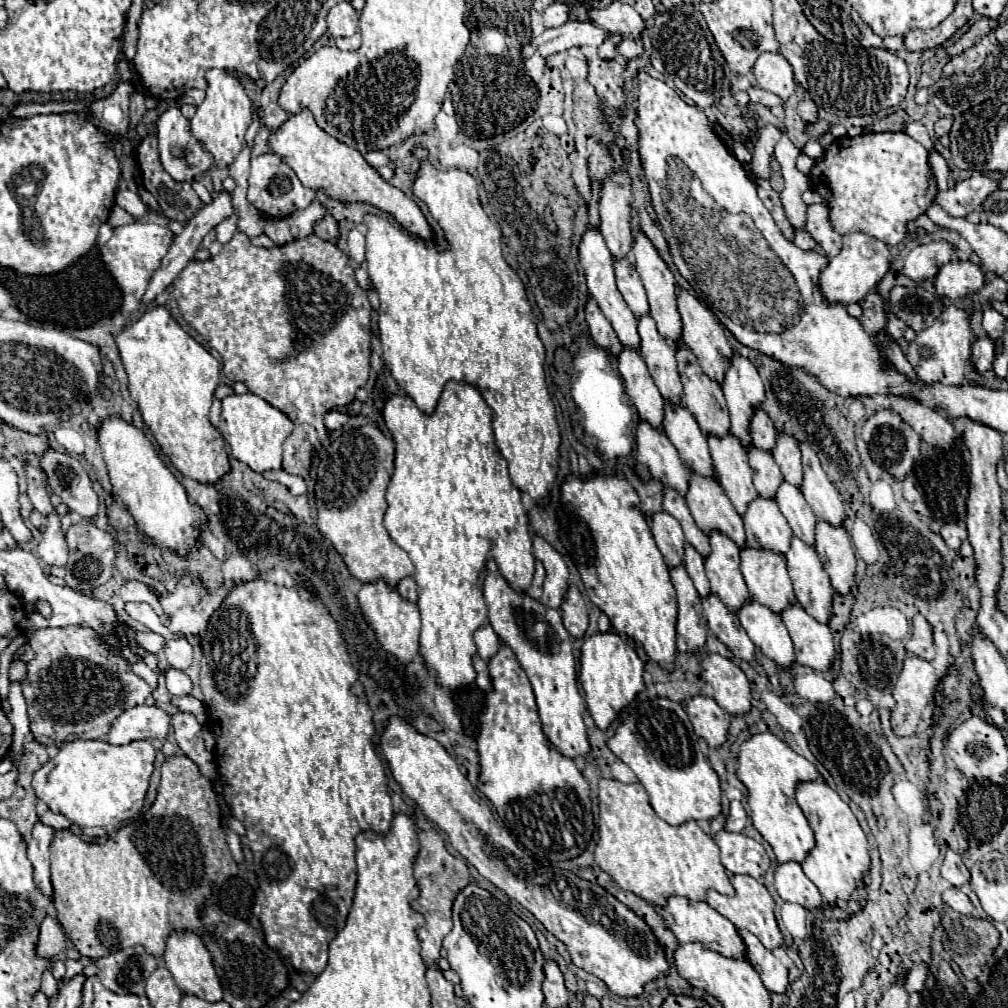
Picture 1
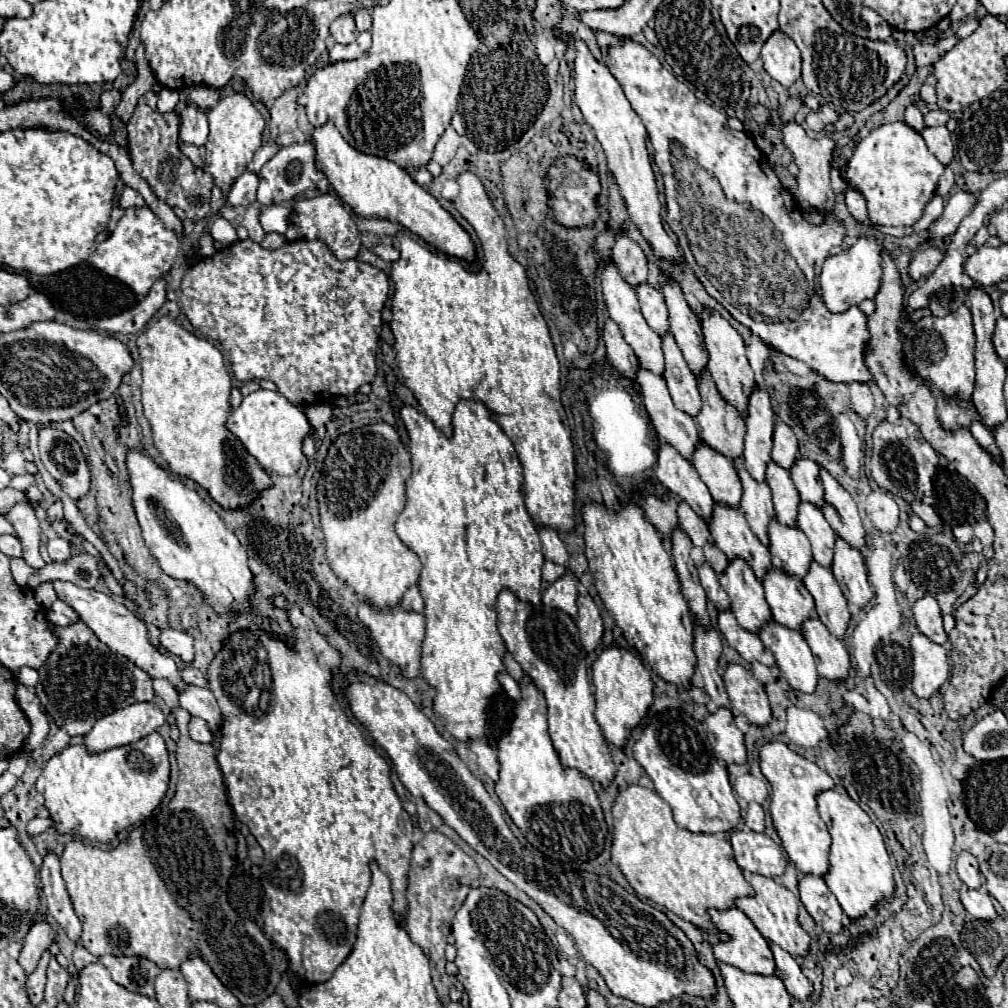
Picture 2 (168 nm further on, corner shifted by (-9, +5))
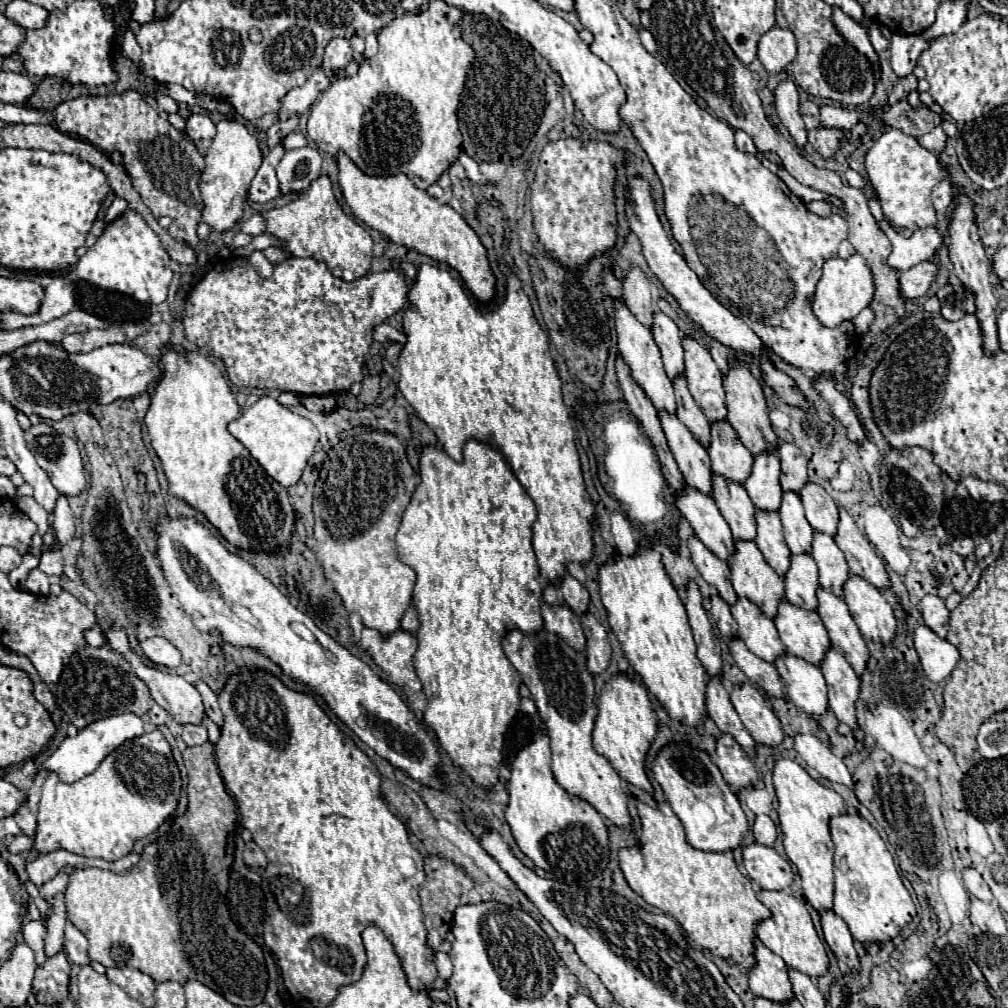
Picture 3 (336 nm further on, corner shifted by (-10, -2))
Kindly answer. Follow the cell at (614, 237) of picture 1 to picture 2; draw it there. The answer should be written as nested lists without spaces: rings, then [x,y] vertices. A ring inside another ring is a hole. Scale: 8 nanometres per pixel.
[[[624,232],[616,236],[616,244],[612,248],[612,258],[616,260],[616,266],[624,280],[634,288],[640,282],[646,282],[648,266],[646,266],[646,256],[638,242],[628,238]]]

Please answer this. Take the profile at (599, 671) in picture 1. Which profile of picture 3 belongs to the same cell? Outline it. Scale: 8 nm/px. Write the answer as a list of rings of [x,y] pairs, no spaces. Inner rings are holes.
[[[625,675],[613,677],[605,683],[597,707],[599,713],[593,729],[593,749],[611,763],[611,767],[619,773],[621,779],[647,793],[653,793],[653,785],[645,773],[645,757],[655,739],[659,721],[651,707],[647,689]]]

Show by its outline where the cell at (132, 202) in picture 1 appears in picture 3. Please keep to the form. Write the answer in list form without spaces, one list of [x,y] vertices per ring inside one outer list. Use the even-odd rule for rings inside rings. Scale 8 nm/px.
[[[113,199],[113,203],[109,205],[109,209],[105,211],[105,217],[103,217],[105,223],[111,223],[113,219],[117,219],[125,209],[127,209],[127,203],[123,199]]]

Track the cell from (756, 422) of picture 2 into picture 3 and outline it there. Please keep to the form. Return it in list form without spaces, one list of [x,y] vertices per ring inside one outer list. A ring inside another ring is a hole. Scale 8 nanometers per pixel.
[[[761,453],[755,457],[753,471],[745,481],[745,489],[759,511],[779,511],[781,507],[781,485],[779,485],[779,459],[773,453]]]

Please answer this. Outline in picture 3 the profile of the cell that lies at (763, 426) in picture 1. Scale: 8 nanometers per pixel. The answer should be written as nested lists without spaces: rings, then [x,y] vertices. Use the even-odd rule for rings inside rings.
[[[781,443],[779,447],[781,459],[781,487],[783,491],[799,493],[801,487],[807,483],[807,459],[801,455],[795,443]]]

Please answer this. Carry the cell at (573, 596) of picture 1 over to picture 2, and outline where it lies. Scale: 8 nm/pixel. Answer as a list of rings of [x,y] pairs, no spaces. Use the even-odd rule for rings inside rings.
[[[578,596],[578,614],[574,618],[578,630],[580,630],[580,640],[582,646],[586,648],[586,652],[592,652],[602,638],[602,616],[598,612],[596,602],[592,600],[592,596]]]

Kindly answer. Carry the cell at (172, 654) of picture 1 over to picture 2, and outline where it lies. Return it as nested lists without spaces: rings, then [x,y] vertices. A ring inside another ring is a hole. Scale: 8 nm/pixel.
[[[166,628],[160,634],[160,644],[174,656],[178,656],[182,662],[190,664],[194,660],[194,638],[188,632]]]

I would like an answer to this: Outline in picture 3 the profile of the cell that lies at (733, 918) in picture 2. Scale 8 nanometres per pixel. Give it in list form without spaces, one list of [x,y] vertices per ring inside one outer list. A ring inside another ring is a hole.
[[[755,941],[755,959],[757,965],[749,971],[749,987],[753,995],[761,995],[773,1003],[787,1003],[793,999],[789,967],[785,961],[769,951],[761,941]]]

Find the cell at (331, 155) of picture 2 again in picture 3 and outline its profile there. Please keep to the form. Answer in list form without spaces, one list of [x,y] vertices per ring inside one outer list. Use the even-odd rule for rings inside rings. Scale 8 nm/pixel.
[[[339,153],[339,185],[351,207],[353,215],[365,225],[377,229],[389,241],[409,247],[421,255],[427,255],[439,263],[447,263],[459,271],[467,289],[479,303],[491,303],[495,297],[495,275],[489,267],[487,251],[477,233],[467,221],[449,205],[441,205],[427,191],[417,189],[413,181],[399,173],[391,177],[369,177],[357,169],[357,165]]]

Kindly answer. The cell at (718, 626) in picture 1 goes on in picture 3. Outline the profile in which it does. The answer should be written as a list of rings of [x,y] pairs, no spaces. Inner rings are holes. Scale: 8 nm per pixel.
[[[731,639],[729,649],[731,649],[731,655],[733,655],[737,667],[751,679],[751,683],[759,685],[769,697],[783,697],[785,695],[783,681],[771,663],[753,655],[741,639]]]

